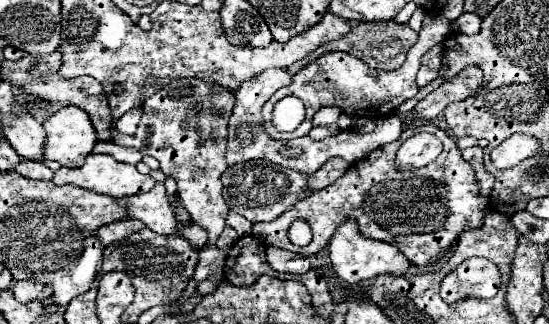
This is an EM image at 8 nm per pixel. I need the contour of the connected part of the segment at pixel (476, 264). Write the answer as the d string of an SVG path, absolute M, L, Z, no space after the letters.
M471 257L463 261L441 283L441 297L447 303L455 303L467 297L491 299L501 285L501 273L489 259Z

